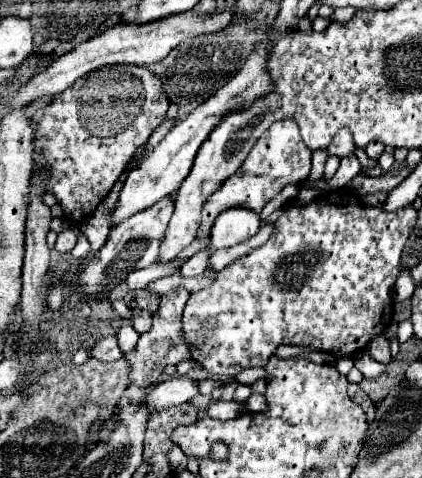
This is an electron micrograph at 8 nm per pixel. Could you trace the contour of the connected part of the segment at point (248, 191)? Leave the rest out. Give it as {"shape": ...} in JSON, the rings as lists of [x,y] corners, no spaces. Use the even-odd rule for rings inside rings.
{"shape":[[[295,119],[275,121],[257,139],[243,167],[239,167],[239,171],[231,175],[231,179],[227,179],[227,183],[223,183],[223,187],[219,187],[219,191],[215,191],[215,195],[211,195],[211,199],[207,199],[207,203],[203,205],[203,221],[199,237],[209,235],[209,227],[213,225],[215,217],[223,213],[227,207],[247,207],[247,209],[251,207],[251,211],[261,213],[265,203],[269,203],[285,185],[289,183],[301,185],[307,179],[309,171],[311,171],[311,149],[303,143]]]}

